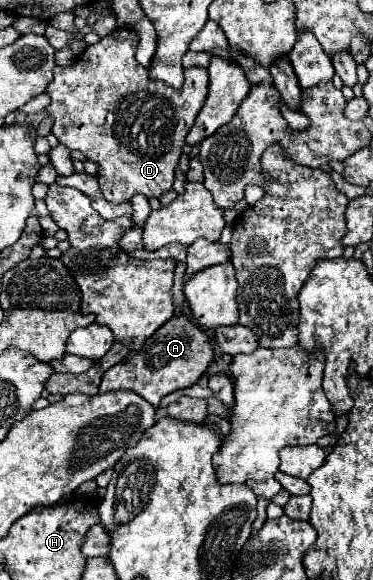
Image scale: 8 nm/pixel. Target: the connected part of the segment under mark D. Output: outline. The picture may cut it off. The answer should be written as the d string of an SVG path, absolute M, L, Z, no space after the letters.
M118 27L98 43L86 47L86 51L74 61L72 67L54 67L54 81L46 89L46 93L52 97L52 103L46 107L46 111L54 117L52 133L68 149L80 149L90 161L100 163L98 181L108 203L128 201L136 193L146 197L160 197L164 191L172 189L184 139L208 95L206 67L186 69L184 85L180 89L166 87L166 83L148 79L148 69L134 59L136 45L136 31Z

